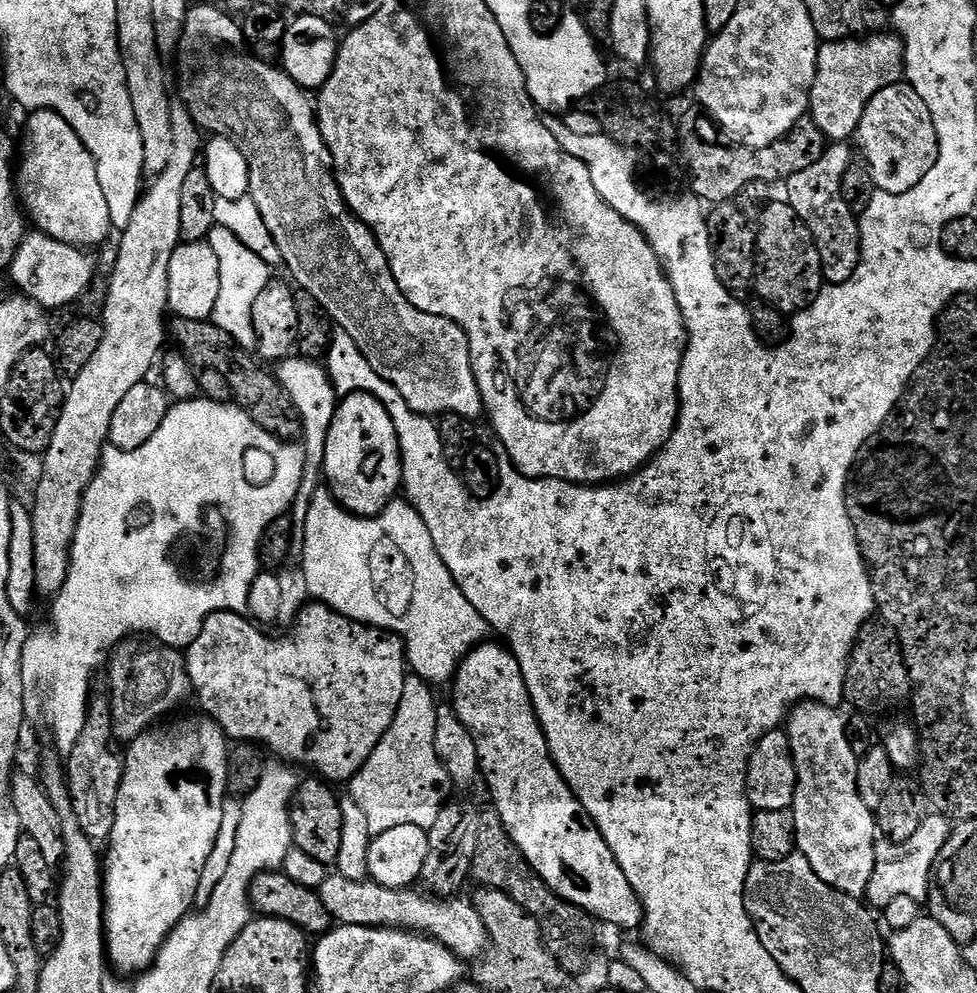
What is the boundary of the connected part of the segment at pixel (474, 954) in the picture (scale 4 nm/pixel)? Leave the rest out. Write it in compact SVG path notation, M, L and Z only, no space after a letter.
M329 874L326 882L322 882L318 891L322 898L322 906L326 906L326 910L330 910L332 919L337 925L399 928L415 932L422 936L428 936L430 939L438 941L442 946L446 946L446 950L450 950L462 962L479 961L489 947L486 926L482 926L482 918L478 918L478 910L468 898L465 900L462 900L463 898L439 899L431 894L419 896L412 888L387 888L381 884L375 884L370 878L351 880L339 874Z

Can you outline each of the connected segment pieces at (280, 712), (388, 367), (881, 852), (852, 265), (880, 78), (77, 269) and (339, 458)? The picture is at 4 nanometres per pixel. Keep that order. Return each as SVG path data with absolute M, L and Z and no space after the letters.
M309 602L300 610L291 625L292 633L284 636L281 640L271 640L267 631L261 630L251 619L245 618L239 612L215 612L213 616L207 616L200 628L200 633L192 639L186 649L186 663L188 666L188 677L192 683L192 691L195 699L200 699L200 704L205 708L207 715L220 725L224 735L232 742L255 742L263 746L273 757L287 762L301 769L313 768L317 777L325 781L332 780L351 781L362 770L364 763L374 754L378 742L390 730L394 722L394 714L398 714L398 706L402 702L402 690L404 689L404 678L406 675L406 657L404 655L404 641L391 632L385 632L382 628L371 628L368 624L359 624L356 620L346 618L333 608L328 608L319 602Z
M200 4L197 8L196 5L189 7L188 17L184 23L184 33L178 49L178 57L180 56L180 96L184 99L181 101L183 107L187 108L188 113L192 115L192 120L197 128L205 133L212 132L208 134L213 137L228 140L242 154L242 158L248 167L248 191L252 201L258 206L258 214L262 214L262 222L266 222L266 230L270 230L270 234L282 254L283 267L288 268L289 274L293 276L291 279L294 281L295 287L300 292L308 292L313 296L328 311L329 320L335 322L339 327L340 324L344 327L341 328L343 335L350 337L354 346L358 346L358 350L366 358L366 362L370 362L370 366L374 366L376 373L382 378L386 378L386 382L390 382L390 386L394 386L394 390L398 390L398 394L402 394L402 398L406 398L406 406L410 406L410 410L433 418L451 414L473 422L479 421L479 416L485 415L484 399L478 390L478 382L472 369L472 359L468 349L468 333L462 331L452 320L434 314L426 314L422 310L410 306L410 302L402 294L402 290L398 290L398 282L394 282L394 274L390 270L388 259L382 254L382 250L378 246L376 236L348 209L344 202L344 195L336 185L335 175L331 167L325 163L326 149L320 133L318 112L313 101L312 104L308 101L309 93L305 89L299 88L279 67L258 59L248 49L248 43L244 41L243 27L237 21L235 24L227 16L229 13L223 7L221 8L211 8L208 4Z
M929 814L924 817L922 823L916 827L915 832L913 832L911 836L899 841L901 844L892 844L896 842L877 843L874 874L870 878L870 886L866 893L867 903L871 905L873 909L883 910L886 906L890 906L890 902L894 902L894 898L914 898L921 902L927 901L928 887L932 881L932 867L936 864L936 859L942 850L942 846L946 846L949 831L950 821L947 816Z
M828 163L806 166L806 170L788 177L786 202L803 218L818 246L825 281L844 284L854 278L860 265L860 221L844 197L845 165Z
M892 36L853 38L821 45L816 83L809 96L809 113L825 139L853 139L874 94L886 86L901 83L905 77L904 43L899 37Z
M39 230L33 233L33 236L32 233L25 235L12 258L10 273L12 272L13 282L20 287L17 289L46 310L64 308L67 304L75 305L97 275L96 264L88 257L91 255L73 244L63 244L45 236Z
M351 392L336 405L333 424L326 438L323 479L327 491L342 507L356 516L376 516L397 499L402 488L402 462L400 461L400 439L394 430L394 422L382 402L368 392Z

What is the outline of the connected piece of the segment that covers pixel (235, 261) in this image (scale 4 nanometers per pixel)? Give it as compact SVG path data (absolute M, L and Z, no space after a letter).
M213 228L206 241L212 247L212 252L218 262L220 271L220 289L218 290L218 306L214 306L214 314L211 321L216 324L226 335L232 337L237 345L248 350L256 343L254 326L252 325L252 311L254 310L254 298L266 290L270 282L270 265L262 262L254 250L246 250L234 234L225 228Z

